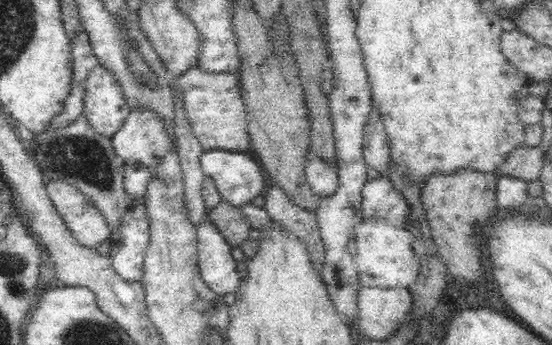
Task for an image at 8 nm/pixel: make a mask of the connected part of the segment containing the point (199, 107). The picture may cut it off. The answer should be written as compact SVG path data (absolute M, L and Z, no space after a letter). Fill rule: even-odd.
M196 66L184 70L176 78L170 78L172 110L182 110L188 122L190 134L196 138L204 152L226 150L226 152L248 152L252 138L246 126L244 100L240 96L240 84L234 74L212 74L200 72Z

